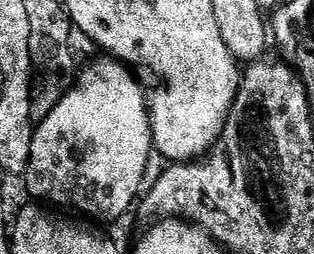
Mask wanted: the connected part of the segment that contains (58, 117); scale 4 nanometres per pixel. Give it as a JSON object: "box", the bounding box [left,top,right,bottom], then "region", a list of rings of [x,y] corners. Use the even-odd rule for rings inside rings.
{"box":[25,56,153,220],"region":[[[111,56],[101,57],[105,58],[99,58],[89,63],[84,70],[82,67],[78,71],[74,85],[63,95],[49,116],[45,116],[34,127],[31,162],[25,171],[27,186],[39,197],[36,199],[56,202],[59,208],[72,206],[75,209],[72,211],[95,220],[119,218],[134,204],[143,186],[143,177],[147,174],[147,161],[153,155],[148,95],[145,90],[143,94],[142,84],[131,75],[134,73],[124,63]]]}

